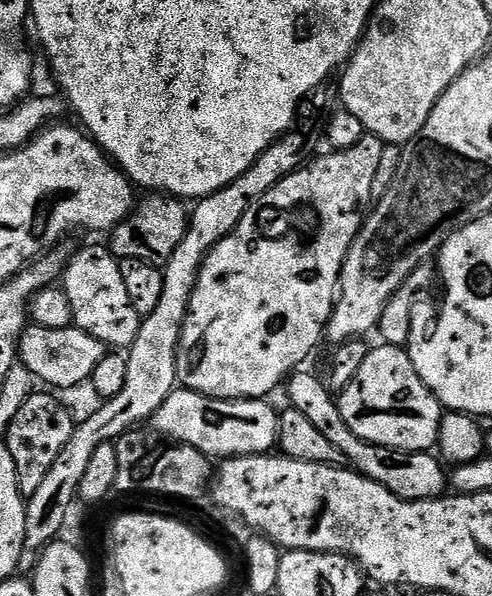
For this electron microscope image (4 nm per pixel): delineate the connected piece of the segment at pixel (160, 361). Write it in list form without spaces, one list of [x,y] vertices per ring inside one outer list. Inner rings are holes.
[[[318,90],[304,101],[299,112],[295,127],[274,142],[254,164],[247,169],[235,182],[223,186],[223,190],[215,190],[215,194],[204,196],[192,205],[189,212],[189,225],[183,234],[183,242],[175,246],[175,254],[163,265],[163,295],[159,298],[159,306],[151,310],[151,314],[143,317],[139,326],[139,338],[127,350],[127,382],[123,390],[115,394],[115,398],[104,401],[98,412],[93,412],[85,421],[78,423],[71,434],[71,442],[63,446],[63,454],[55,458],[55,466],[43,478],[39,490],[28,497],[25,506],[25,537],[23,538],[23,554],[19,558],[19,569],[22,573],[31,574],[37,569],[37,563],[43,549],[58,539],[60,527],[68,517],[68,507],[78,499],[77,487],[83,482],[83,473],[91,462],[91,454],[95,454],[95,446],[103,446],[116,441],[126,432],[136,429],[144,422],[152,421],[153,415],[167,402],[167,398],[178,387],[177,378],[177,347],[183,330],[183,322],[187,318],[187,310],[191,302],[191,294],[195,290],[195,282],[199,278],[199,270],[207,258],[207,254],[223,238],[227,238],[239,226],[243,214],[251,210],[267,190],[271,190],[283,178],[297,172],[313,159],[318,151],[317,143],[323,140],[323,121],[330,115],[335,104],[335,96],[326,90]]]

